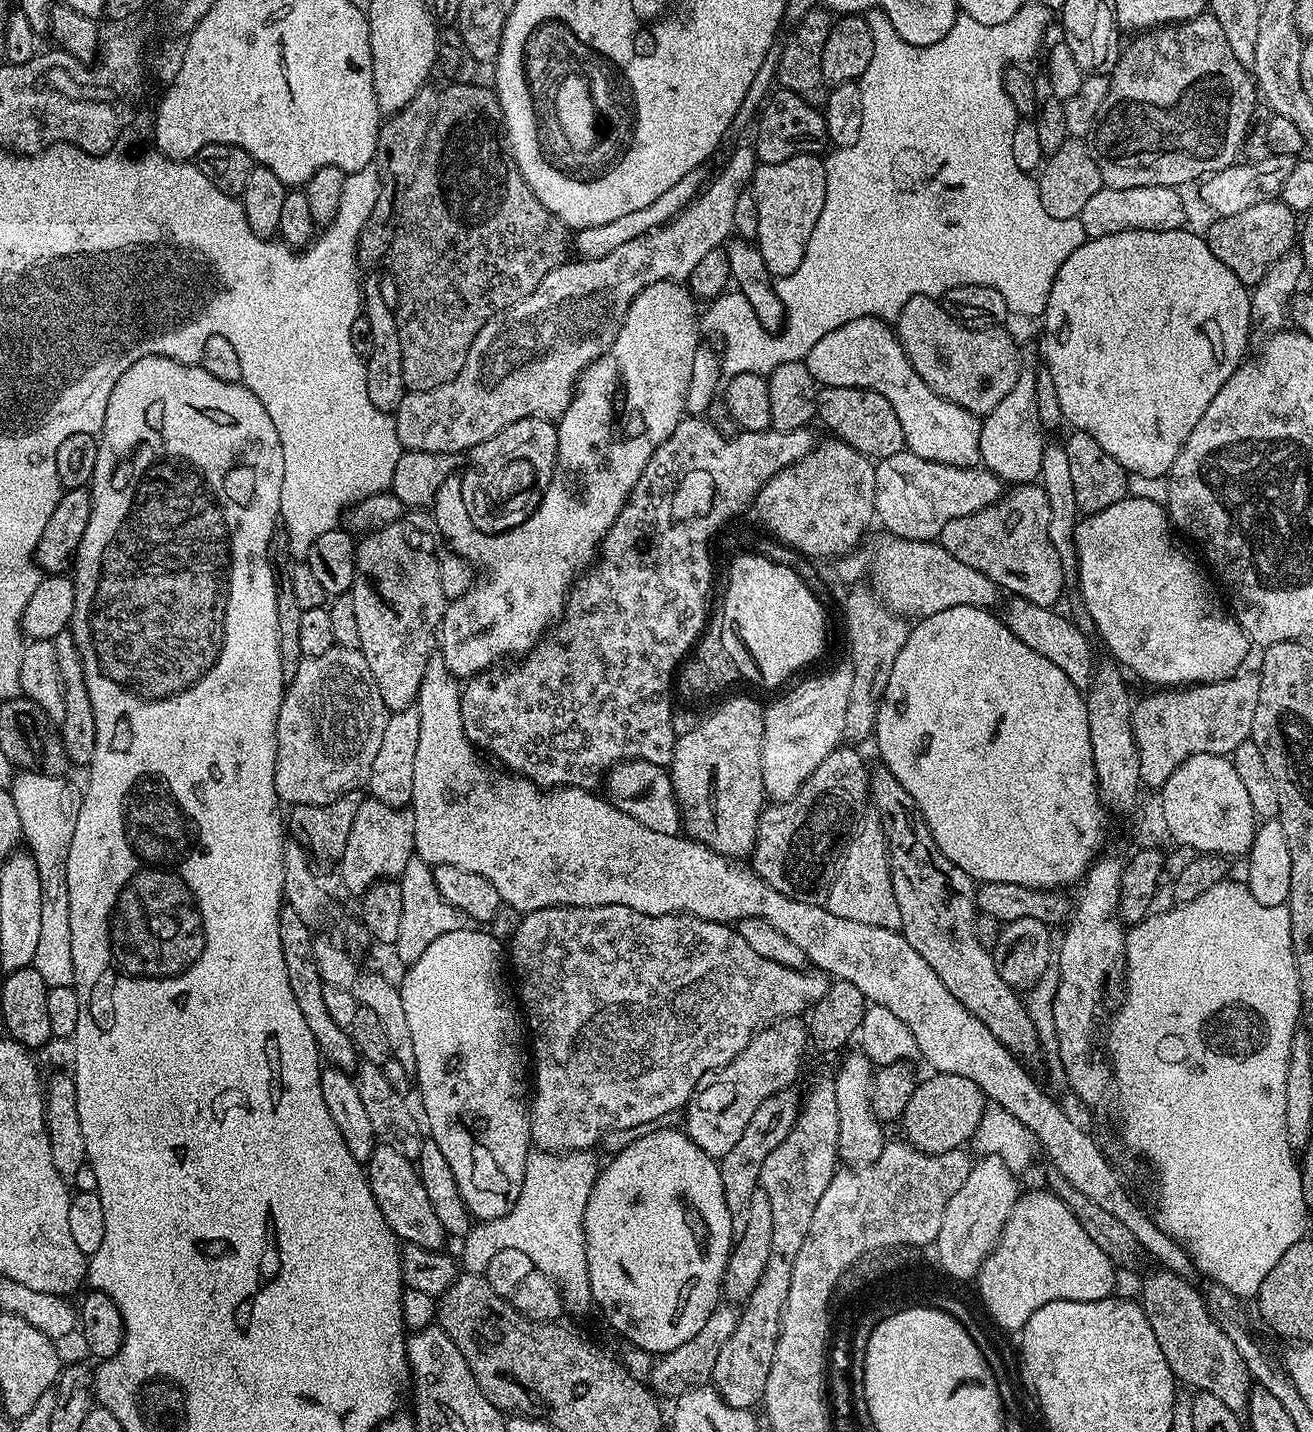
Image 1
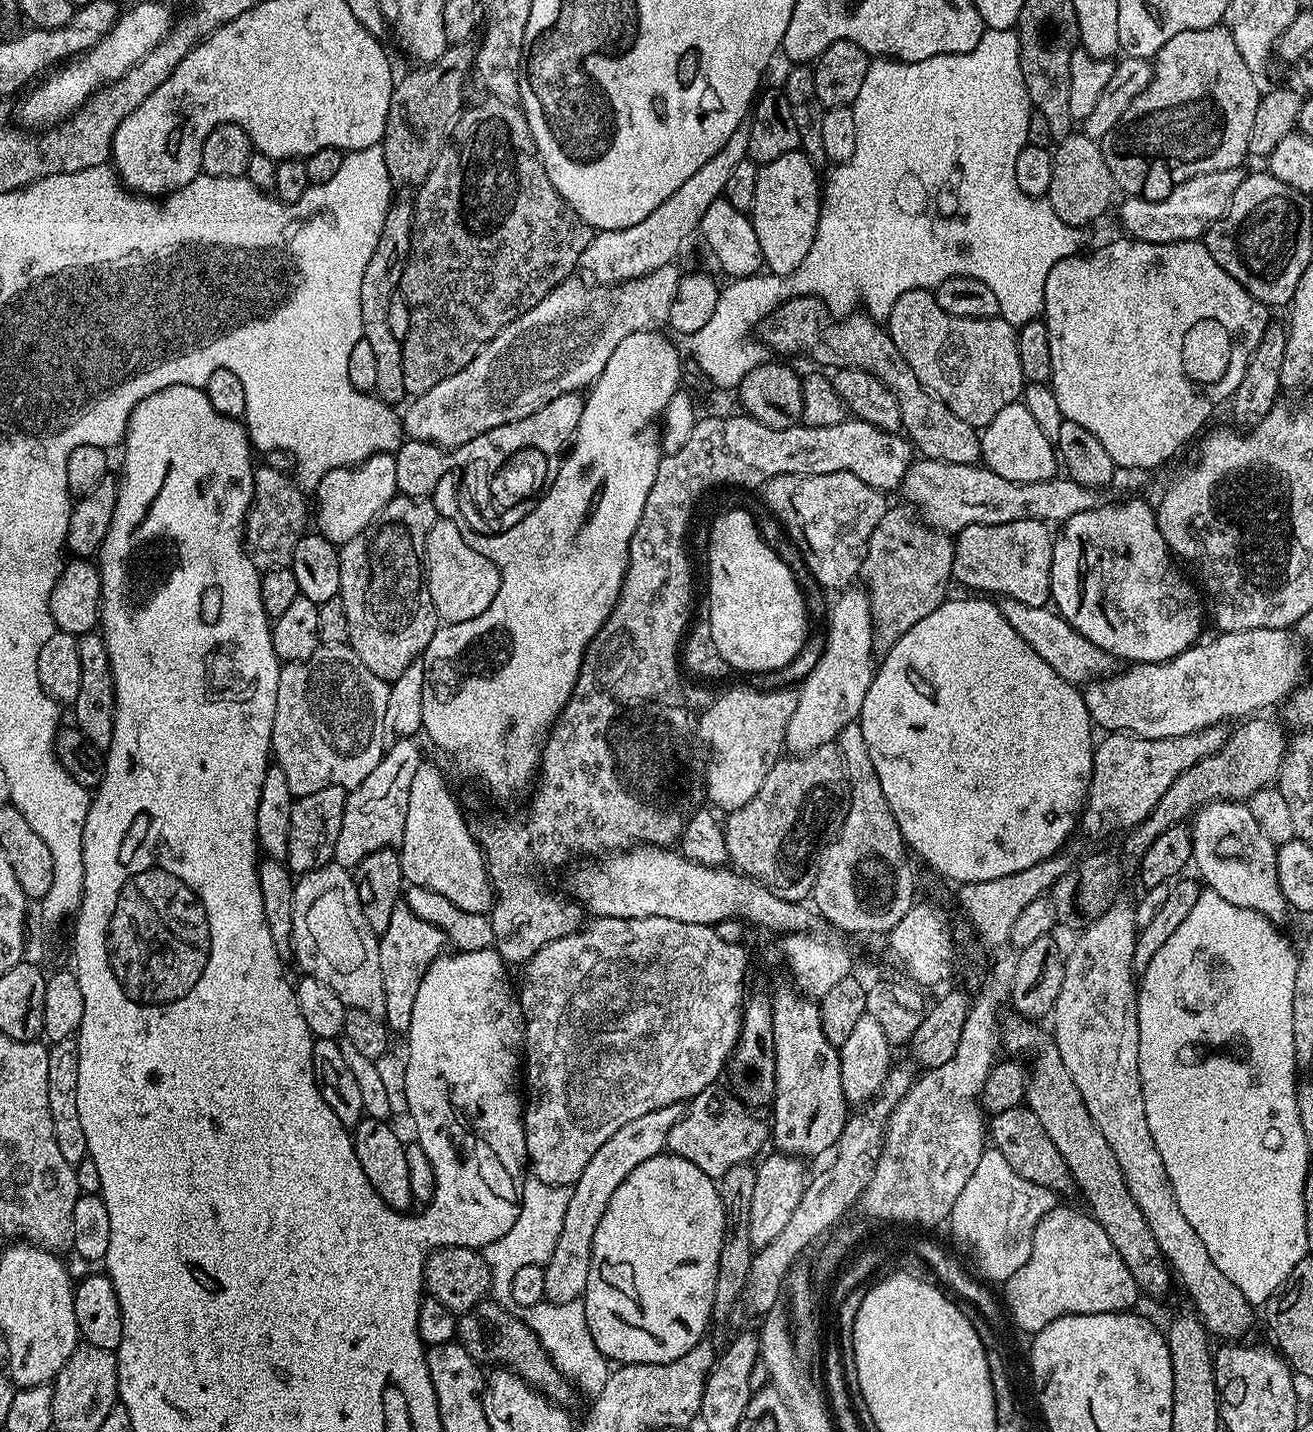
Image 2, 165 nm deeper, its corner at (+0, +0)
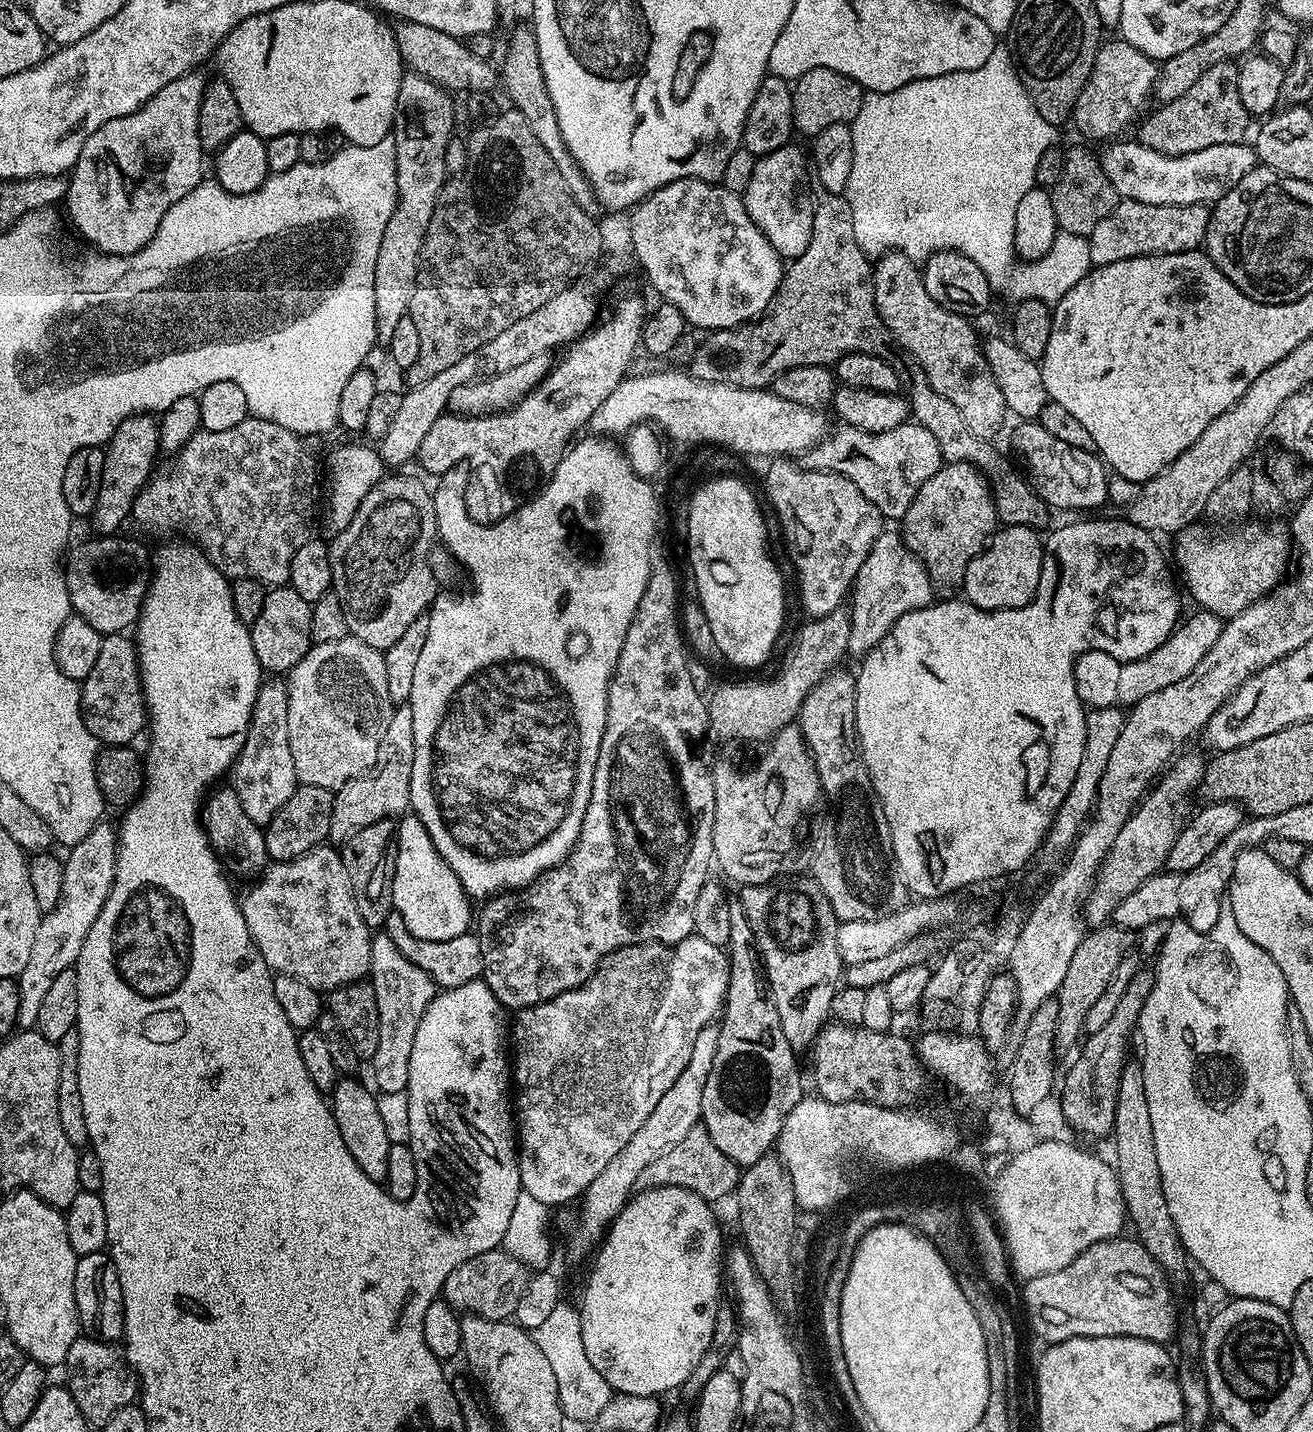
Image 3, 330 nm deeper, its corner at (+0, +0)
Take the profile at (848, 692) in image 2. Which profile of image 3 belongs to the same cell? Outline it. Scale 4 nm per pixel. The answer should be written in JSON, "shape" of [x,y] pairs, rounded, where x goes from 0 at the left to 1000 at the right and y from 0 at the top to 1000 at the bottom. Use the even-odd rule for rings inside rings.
{"shape":[[[685,371],[671,372],[660,392],[657,392],[647,411],[647,456],[652,457],[652,459],[657,459],[679,440],[681,434],[687,432],[687,429],[695,427],[697,425],[705,425],[711,421],[710,413],[711,409],[703,392],[689,381],[688,374]]]}

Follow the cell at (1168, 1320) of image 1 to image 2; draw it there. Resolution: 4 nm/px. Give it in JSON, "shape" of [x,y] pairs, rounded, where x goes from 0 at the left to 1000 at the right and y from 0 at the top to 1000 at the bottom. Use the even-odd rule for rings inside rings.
{"shape":[[[768,708],[764,710],[763,717],[760,723],[764,734],[768,735],[768,738],[780,739],[777,737],[787,737],[786,746],[784,743],[784,751],[783,753],[783,761],[781,763],[781,772],[788,778],[791,778],[791,784],[800,792],[800,797],[806,800],[806,806],[812,811],[812,814],[816,821],[817,828],[826,834],[828,846],[842,859],[842,865],[848,867],[848,873],[855,878],[858,887],[864,890],[864,895],[868,899],[869,903],[874,905],[887,905],[890,899],[894,897],[894,891],[890,885],[885,873],[882,873],[882,867],[879,867],[879,862],[876,862],[876,856],[873,851],[870,851],[870,845],[867,845],[867,841],[864,837],[861,837],[861,831],[858,831],[858,825],[855,823],[855,817],[851,815],[851,810],[848,809],[848,803],[845,803],[845,797],[839,795],[839,789],[833,786],[833,781],[830,781],[830,775],[827,775],[827,770],[824,770],[824,764],[821,764],[821,758],[818,758],[818,753],[815,753],[815,747],[812,747],[812,742],[809,742],[809,736],[806,736],[806,730],[804,726],[797,720],[792,719],[793,716],[788,712],[784,712],[782,709]]]}

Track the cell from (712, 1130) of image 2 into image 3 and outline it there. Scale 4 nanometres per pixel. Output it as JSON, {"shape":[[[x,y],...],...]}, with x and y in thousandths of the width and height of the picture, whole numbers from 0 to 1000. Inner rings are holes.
{"shape":[[[535,786],[529,787],[519,797],[513,797],[510,803],[507,803],[503,808],[498,809],[495,814],[490,815],[486,820],[484,830],[490,831],[492,830],[503,830],[504,828],[516,828],[532,834],[535,837],[540,839],[546,839],[551,835],[557,836],[561,830],[564,828],[564,819],[565,816],[541,795],[541,792]]]}

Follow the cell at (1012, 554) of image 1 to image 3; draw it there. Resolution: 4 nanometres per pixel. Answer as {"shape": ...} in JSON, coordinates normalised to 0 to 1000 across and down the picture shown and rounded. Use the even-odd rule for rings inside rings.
{"shape":[[[772,366],[762,368],[756,372],[752,381],[741,390],[739,395],[736,395],[734,409],[733,411],[733,418],[743,425],[749,425],[752,427],[760,426],[778,426],[788,418],[791,412],[791,404],[794,401],[794,392],[795,392],[795,377],[793,372],[788,369],[781,367],[772,367]]]}

